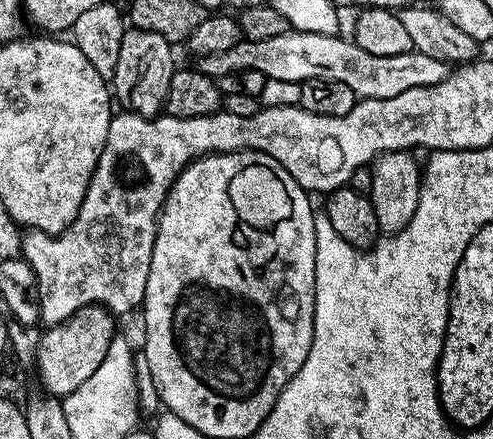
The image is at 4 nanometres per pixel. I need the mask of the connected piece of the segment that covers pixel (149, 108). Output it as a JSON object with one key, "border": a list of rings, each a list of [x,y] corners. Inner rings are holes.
{"border":[[[128,27],[121,38],[121,54],[117,58],[115,75],[113,77],[113,96],[116,101],[123,103],[122,107],[138,116],[154,118],[164,111],[169,94],[169,82],[177,71],[175,56],[171,53],[172,41],[161,38],[161,34],[153,34],[153,30],[141,30]]]}

